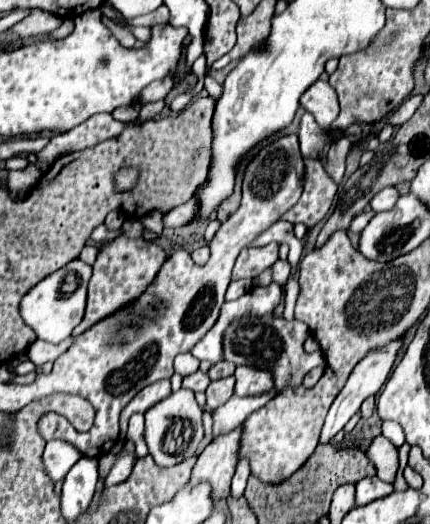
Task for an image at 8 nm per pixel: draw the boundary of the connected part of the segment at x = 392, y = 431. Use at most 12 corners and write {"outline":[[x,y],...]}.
{"outline":[[383,423],[383,437],[395,447],[405,443],[401,425]]}

